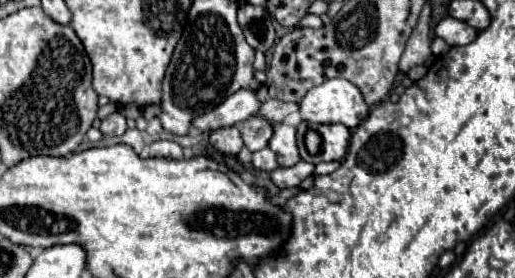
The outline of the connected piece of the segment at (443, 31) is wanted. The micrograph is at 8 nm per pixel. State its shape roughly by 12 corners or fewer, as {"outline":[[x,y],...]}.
{"outline":[[445,17],[435,35],[453,47],[467,45],[477,31],[463,21]]}

